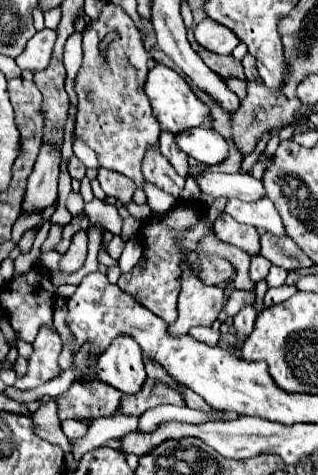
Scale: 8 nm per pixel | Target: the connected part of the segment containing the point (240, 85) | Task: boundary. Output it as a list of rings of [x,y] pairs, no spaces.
[[[224,78],[224,82],[228,84],[228,90],[234,92],[240,100],[246,96],[246,82],[244,80],[236,80],[236,78]]]

